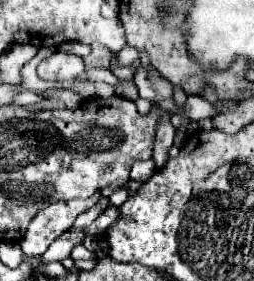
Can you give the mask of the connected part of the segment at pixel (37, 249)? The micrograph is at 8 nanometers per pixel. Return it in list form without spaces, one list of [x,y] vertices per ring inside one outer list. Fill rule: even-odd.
[[[95,191],[95,195],[91,195],[89,199],[51,203],[49,207],[39,211],[27,227],[25,237],[19,241],[23,253],[27,257],[43,255],[49,249],[49,245],[75,223],[79,213],[91,209],[99,201],[99,195],[101,191]]]

